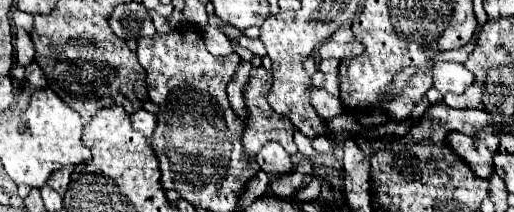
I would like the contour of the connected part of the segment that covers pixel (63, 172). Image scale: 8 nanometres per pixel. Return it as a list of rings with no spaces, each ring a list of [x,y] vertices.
[[[65,166],[65,168],[59,168],[59,170],[55,170],[53,174],[51,174],[51,178],[49,178],[49,186],[53,188],[53,190],[57,190],[61,196],[65,194],[65,190],[67,190],[67,186],[69,186],[69,176],[71,176],[71,170],[73,170],[73,166]]]

